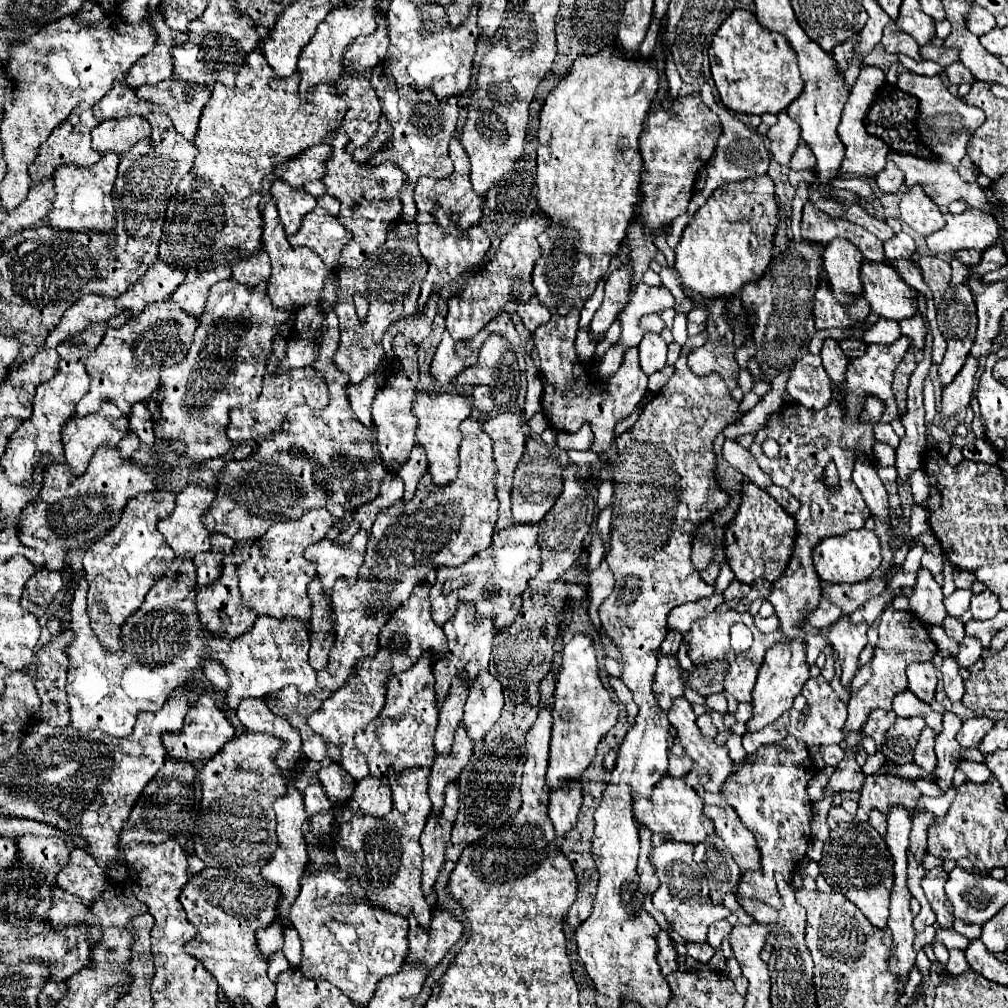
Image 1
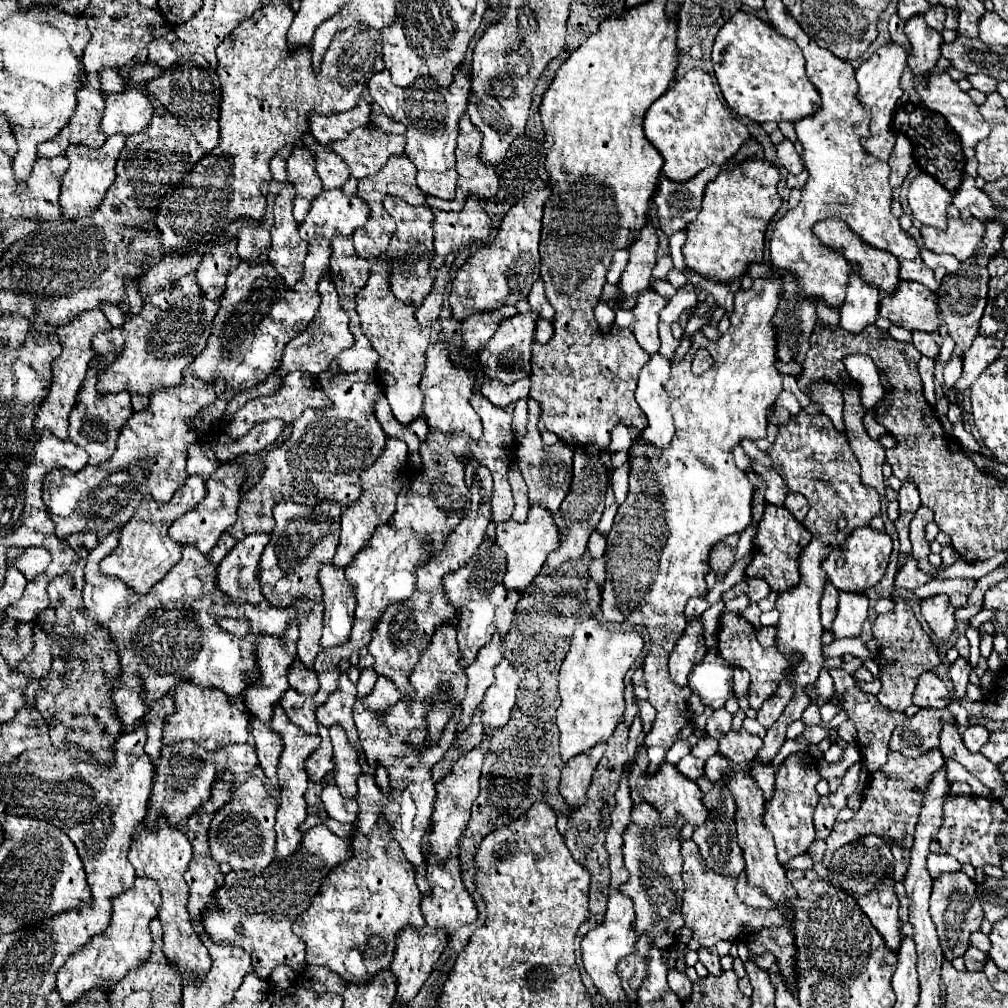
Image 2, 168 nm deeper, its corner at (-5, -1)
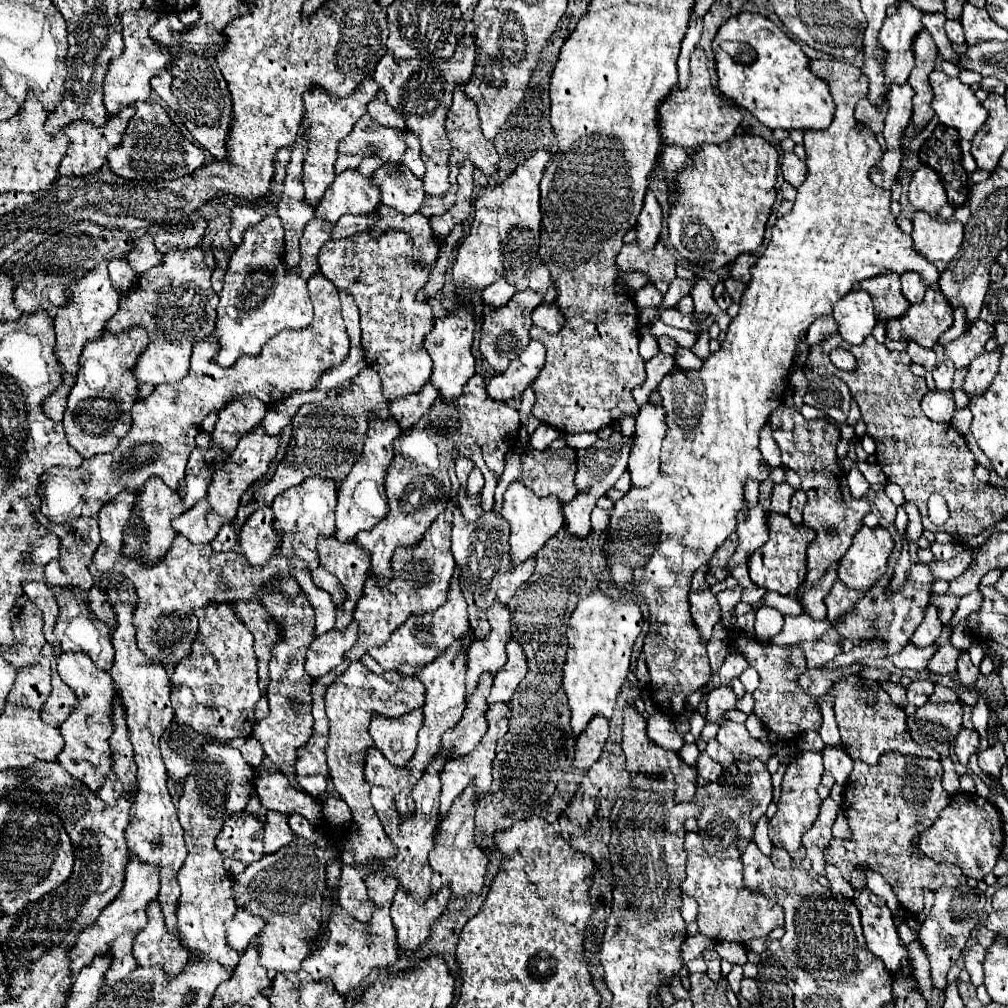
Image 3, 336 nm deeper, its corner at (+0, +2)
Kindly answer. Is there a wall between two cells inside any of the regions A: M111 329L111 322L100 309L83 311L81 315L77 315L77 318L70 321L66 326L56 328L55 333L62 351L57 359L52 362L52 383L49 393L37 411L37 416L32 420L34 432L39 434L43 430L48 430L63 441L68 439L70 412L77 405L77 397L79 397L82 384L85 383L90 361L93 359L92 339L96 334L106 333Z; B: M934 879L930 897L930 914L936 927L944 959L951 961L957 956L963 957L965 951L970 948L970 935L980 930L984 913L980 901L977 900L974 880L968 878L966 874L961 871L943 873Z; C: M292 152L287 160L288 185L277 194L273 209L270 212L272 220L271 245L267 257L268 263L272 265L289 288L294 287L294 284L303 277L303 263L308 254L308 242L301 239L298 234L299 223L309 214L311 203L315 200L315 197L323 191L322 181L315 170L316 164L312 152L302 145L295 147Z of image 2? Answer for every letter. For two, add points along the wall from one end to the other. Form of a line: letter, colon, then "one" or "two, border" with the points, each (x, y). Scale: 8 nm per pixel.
A: one
B: one
C: two, border (288, 185), (294, 189), (291, 212), (293, 218), (298, 223)

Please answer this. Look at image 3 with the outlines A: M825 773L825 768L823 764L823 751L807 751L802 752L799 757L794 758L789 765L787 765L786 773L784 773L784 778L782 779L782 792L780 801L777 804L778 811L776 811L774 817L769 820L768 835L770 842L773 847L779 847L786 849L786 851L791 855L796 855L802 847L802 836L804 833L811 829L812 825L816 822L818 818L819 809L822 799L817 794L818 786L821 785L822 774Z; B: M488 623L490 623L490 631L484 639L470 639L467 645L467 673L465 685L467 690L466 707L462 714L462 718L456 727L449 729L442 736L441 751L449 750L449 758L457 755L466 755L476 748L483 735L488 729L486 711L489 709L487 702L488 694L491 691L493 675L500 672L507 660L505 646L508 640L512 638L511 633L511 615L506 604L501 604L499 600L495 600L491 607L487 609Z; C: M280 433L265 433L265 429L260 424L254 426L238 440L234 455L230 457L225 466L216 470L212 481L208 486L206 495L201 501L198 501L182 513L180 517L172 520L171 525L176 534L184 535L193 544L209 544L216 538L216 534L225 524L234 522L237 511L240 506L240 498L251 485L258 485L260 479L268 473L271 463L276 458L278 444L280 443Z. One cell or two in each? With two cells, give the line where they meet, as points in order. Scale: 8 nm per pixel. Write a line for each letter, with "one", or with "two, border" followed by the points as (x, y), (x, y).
A: one
B: two, border (492, 675), (486, 672), (478, 680), (473, 691), (467, 696)
C: one

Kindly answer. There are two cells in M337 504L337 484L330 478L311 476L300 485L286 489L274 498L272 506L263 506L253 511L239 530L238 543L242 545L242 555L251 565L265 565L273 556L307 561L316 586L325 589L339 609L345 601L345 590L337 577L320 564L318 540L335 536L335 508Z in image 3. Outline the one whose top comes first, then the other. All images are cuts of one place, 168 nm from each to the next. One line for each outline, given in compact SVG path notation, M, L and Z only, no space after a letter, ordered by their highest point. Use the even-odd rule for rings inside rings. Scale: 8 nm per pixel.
M311 476L304 479L300 485L288 488L281 495L277 495L271 508L275 517L275 530L282 538L281 545L275 550L275 556L307 561L316 586L325 589L339 609L345 601L345 590L340 580L320 564L317 548L320 538L335 536L336 504L337 484L330 478Z
M263 506L253 511L239 530L238 543L242 545L242 555L251 565L265 565L265 561L275 556L281 536L275 530L275 517L271 506Z

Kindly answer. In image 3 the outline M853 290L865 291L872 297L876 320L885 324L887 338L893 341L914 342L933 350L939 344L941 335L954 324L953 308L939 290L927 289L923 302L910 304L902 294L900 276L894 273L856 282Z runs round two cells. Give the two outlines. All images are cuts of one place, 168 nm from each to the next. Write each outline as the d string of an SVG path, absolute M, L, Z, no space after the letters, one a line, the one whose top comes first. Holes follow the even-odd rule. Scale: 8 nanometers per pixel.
M894 273L856 282L853 290L865 291L872 297L876 320L883 324L892 318L900 318L911 306L902 294L900 276Z
M927 289L923 302L911 304L900 318L892 318L885 323L887 338L893 341L914 342L925 349L933 350L939 344L939 339L945 331L954 324L953 308L948 299L937 289Z

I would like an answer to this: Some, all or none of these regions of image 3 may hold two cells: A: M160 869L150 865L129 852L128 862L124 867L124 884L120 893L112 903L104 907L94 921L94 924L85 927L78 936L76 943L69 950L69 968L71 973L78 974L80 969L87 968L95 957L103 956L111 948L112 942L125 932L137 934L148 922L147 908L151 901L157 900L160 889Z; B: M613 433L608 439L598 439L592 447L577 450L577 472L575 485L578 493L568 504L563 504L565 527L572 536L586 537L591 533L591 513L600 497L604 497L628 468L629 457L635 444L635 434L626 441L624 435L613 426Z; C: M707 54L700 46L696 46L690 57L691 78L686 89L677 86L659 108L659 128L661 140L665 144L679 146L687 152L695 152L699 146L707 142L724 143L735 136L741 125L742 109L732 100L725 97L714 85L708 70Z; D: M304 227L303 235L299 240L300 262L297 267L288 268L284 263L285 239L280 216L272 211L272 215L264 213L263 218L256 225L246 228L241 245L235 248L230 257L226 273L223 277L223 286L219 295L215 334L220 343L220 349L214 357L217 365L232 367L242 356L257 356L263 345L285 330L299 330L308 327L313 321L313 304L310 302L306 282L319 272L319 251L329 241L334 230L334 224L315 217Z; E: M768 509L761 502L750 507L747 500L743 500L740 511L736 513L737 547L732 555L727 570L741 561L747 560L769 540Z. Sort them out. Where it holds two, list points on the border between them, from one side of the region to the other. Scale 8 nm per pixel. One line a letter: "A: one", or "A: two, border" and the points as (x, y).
A: one
B: one
C: one
D: one
E: one

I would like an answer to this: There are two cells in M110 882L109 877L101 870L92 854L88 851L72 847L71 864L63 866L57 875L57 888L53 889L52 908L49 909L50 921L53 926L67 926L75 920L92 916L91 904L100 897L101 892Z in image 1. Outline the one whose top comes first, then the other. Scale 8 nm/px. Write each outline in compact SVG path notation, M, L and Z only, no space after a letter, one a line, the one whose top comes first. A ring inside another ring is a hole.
M72 847L71 864L63 866L57 875L57 888L75 895L89 905L100 897L109 882L109 877L98 866L92 854L77 847Z
M60 888L53 889L52 908L49 909L50 921L53 926L67 926L75 920L92 916L92 909L82 899L67 893Z

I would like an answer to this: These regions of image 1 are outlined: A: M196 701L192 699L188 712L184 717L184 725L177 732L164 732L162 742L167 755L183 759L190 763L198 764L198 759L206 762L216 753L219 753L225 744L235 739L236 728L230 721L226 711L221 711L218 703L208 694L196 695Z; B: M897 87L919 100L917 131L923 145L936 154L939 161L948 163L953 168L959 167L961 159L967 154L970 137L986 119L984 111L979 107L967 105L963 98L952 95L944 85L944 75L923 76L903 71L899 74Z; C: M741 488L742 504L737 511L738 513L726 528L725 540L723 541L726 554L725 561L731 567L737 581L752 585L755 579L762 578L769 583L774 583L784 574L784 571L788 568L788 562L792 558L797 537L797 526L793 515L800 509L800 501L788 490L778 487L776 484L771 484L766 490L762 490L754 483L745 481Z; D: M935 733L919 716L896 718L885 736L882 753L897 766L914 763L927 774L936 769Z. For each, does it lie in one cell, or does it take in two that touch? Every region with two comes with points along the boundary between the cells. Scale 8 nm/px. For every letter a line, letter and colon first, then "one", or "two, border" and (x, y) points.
A: one
B: one
C: two, border (764, 490), (778, 503), (792, 515)
D: two, border (927, 726), (919, 735), (911, 762)

